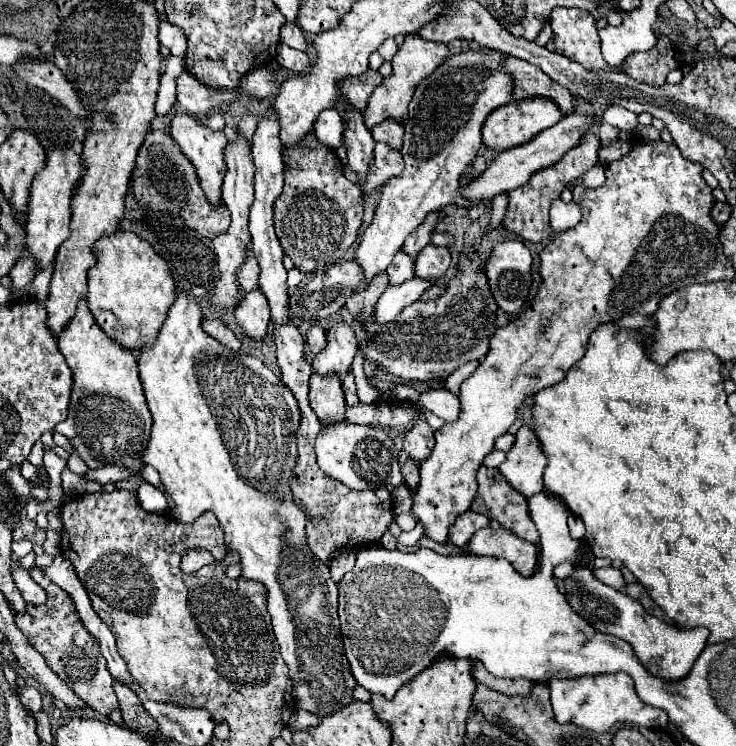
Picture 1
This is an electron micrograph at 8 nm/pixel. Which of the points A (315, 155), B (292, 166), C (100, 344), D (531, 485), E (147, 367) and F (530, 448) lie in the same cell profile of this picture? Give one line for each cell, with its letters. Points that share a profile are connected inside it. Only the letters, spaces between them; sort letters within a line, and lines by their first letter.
A B
C
D F
E

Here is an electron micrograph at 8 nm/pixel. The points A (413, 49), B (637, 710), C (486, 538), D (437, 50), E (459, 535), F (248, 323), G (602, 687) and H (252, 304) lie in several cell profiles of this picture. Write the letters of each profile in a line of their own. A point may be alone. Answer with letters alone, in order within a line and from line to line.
A D
B G
C
E
F H

